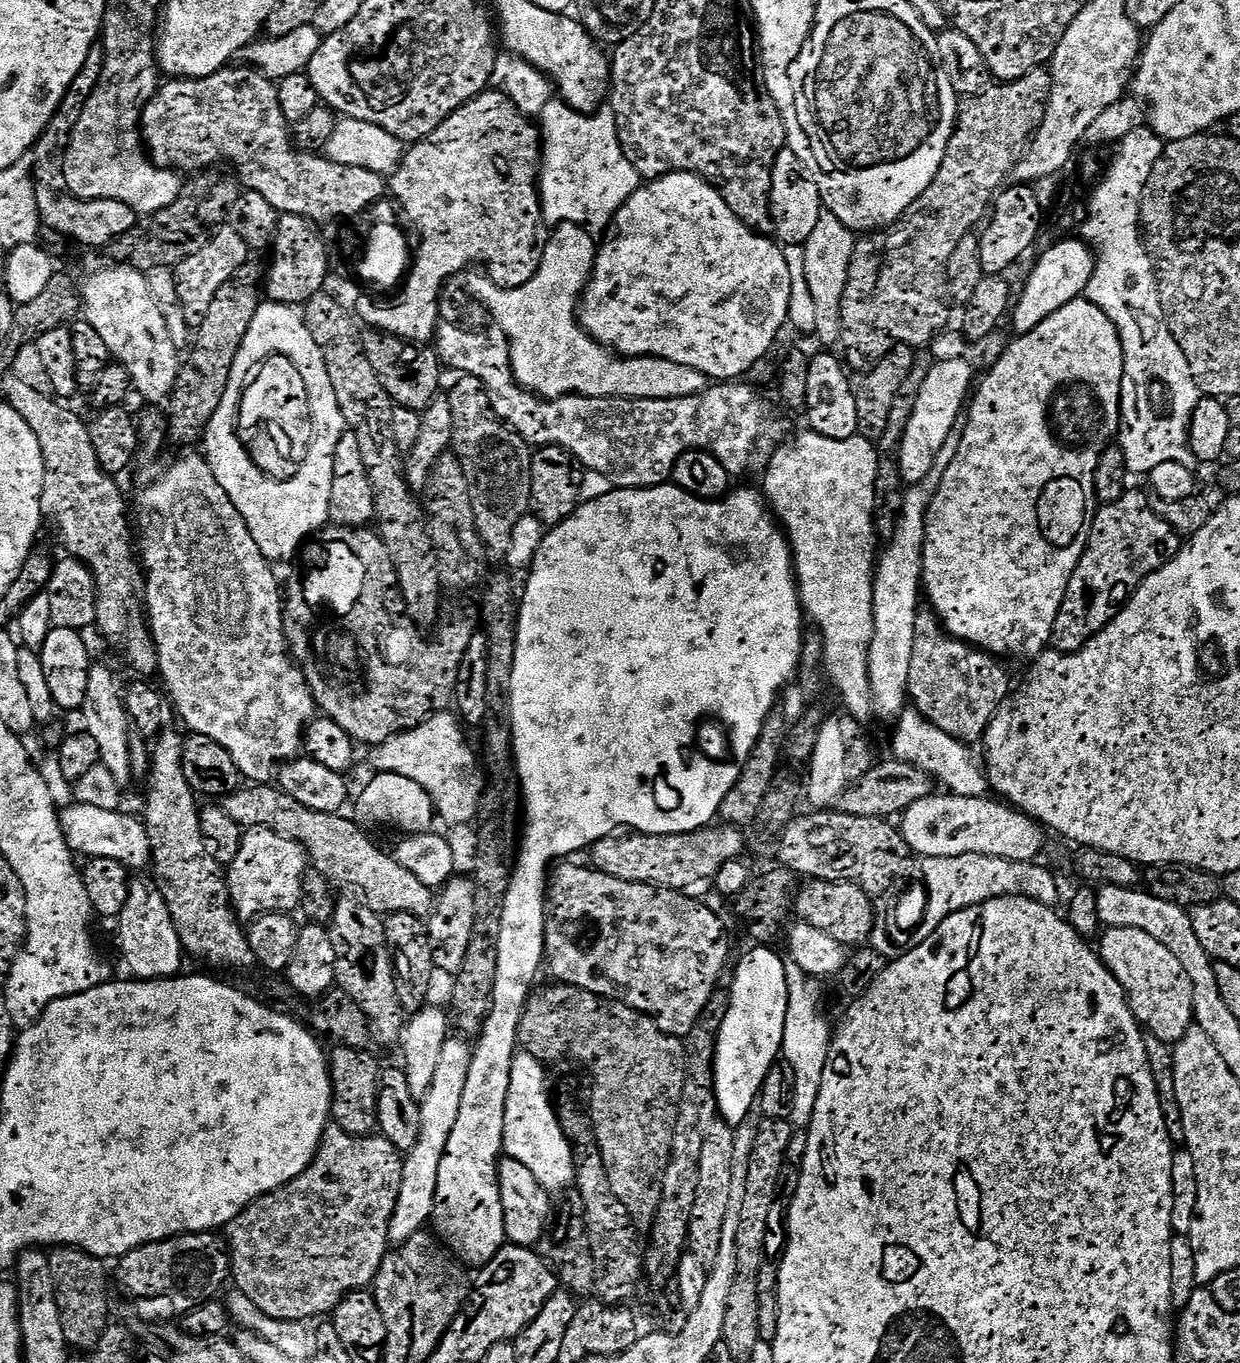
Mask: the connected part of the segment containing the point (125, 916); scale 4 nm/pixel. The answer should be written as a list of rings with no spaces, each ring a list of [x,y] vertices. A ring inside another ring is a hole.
[[[133,887],[128,893],[126,906],[120,911],[120,948],[133,977],[141,980],[171,978],[181,971],[180,963],[186,960],[186,953],[178,938],[178,930],[172,921],[170,910],[159,891],[147,892]]]

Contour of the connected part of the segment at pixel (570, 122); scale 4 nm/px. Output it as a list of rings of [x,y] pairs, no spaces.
[[[553,98],[539,114],[538,127],[542,133],[543,157],[538,187],[544,218],[552,226],[578,224],[593,234],[603,233],[616,219],[616,211],[642,186],[642,178],[626,158],[616,131],[616,114],[604,106],[595,114],[584,115],[569,108],[560,98]]]

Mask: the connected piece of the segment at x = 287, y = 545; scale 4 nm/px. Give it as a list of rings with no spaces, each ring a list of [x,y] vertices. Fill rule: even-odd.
[[[241,342],[227,384],[227,388],[222,396],[220,406],[213,414],[211,420],[206,426],[206,431],[202,437],[202,454],[210,466],[210,470],[214,473],[219,486],[225,490],[227,497],[233,502],[235,509],[243,516],[243,520],[247,523],[247,529],[250,530],[251,537],[257,543],[258,548],[262,550],[264,559],[278,564],[278,562],[288,562],[296,554],[301,551],[303,544],[316,533],[319,533],[328,523],[329,500],[327,498],[328,489],[332,485],[334,477],[334,459],[331,455],[320,457],[314,456],[306,462],[299,465],[298,481],[276,482],[268,476],[259,473],[247,445],[240,440],[236,426],[240,422],[242,410],[245,411],[244,394],[250,381],[255,376],[257,369],[264,362],[258,356],[258,352],[246,354],[245,342]]]

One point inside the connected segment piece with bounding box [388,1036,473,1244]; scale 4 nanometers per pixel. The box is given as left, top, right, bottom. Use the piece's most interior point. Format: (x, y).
(440, 1107)

